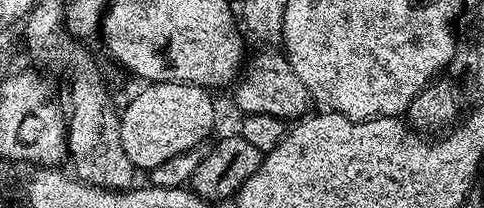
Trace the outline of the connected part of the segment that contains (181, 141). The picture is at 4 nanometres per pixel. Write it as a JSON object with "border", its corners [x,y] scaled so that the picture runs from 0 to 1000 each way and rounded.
{"border":[[[308,399],[248,538],[250,673],[277,808],[306,813],[337,793],[345,755],[376,745],[397,707],[426,683],[440,630],[448,534],[440,476],[421,418],[393,399]]]}

